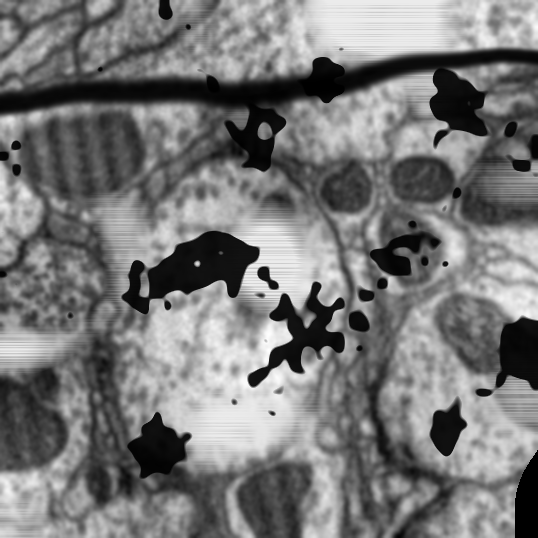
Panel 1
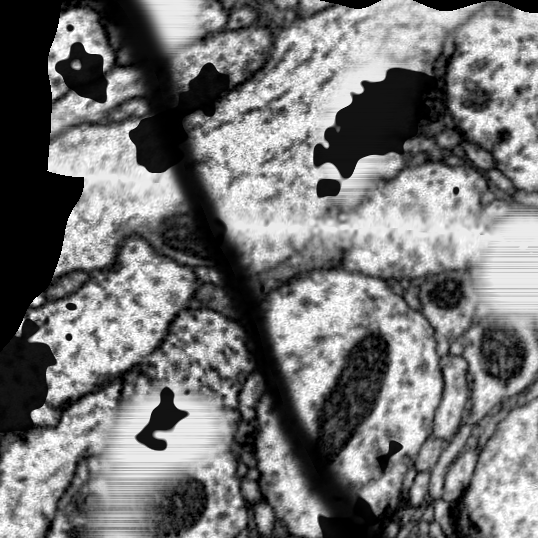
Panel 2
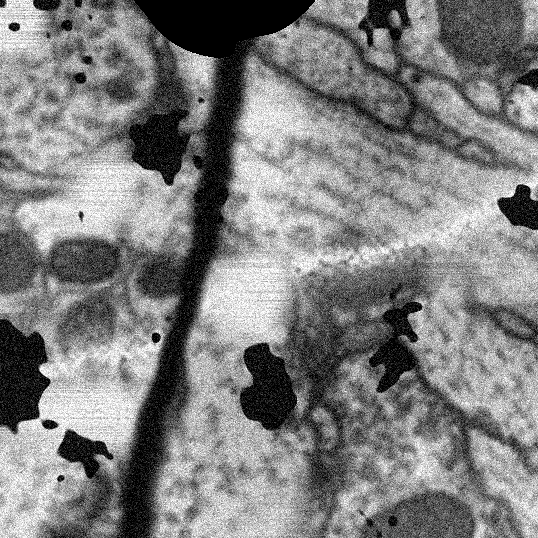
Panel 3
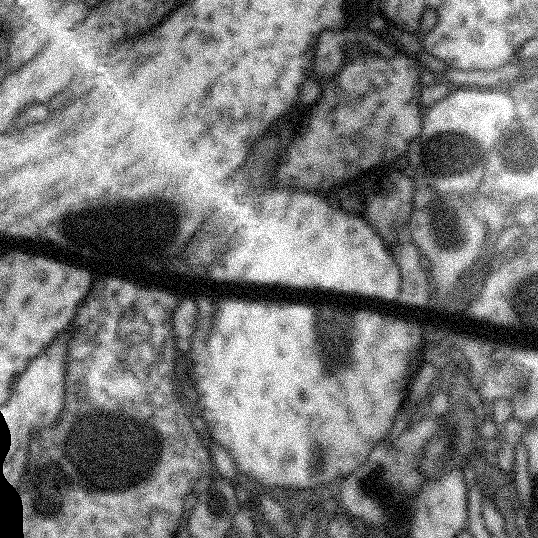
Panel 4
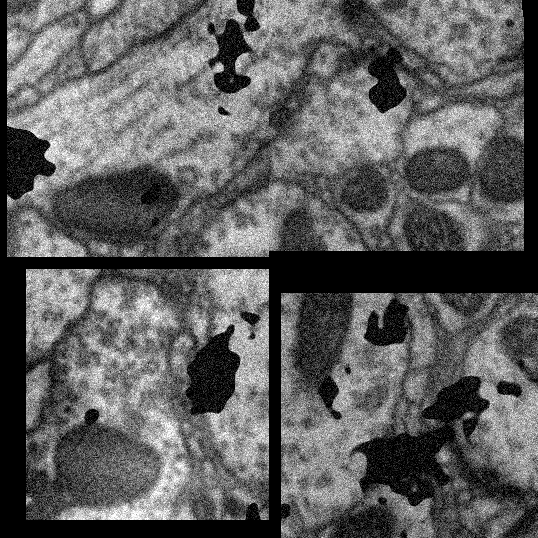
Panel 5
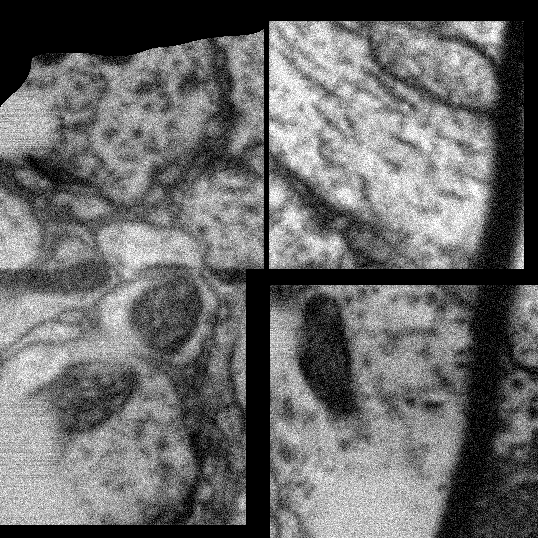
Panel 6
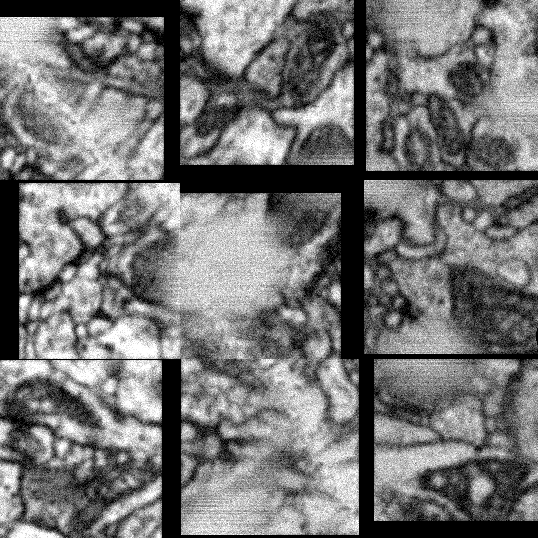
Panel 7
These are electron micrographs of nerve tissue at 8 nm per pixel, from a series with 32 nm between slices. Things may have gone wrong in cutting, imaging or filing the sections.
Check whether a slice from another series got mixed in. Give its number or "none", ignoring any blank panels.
7

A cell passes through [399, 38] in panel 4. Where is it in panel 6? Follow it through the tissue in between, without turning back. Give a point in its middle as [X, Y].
[164, 176]

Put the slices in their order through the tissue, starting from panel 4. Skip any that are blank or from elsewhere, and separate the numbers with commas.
4, 2, 3, 5, 1, 6

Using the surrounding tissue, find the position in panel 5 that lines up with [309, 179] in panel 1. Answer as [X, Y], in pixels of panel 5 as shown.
[325, 187]

